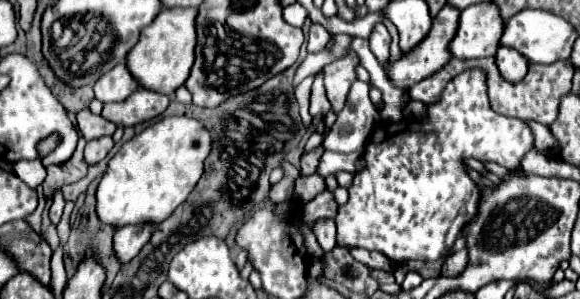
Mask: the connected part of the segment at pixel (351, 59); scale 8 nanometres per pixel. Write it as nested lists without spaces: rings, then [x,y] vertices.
[[[351,50],[345,58],[325,66],[325,70],[323,70],[327,98],[329,98],[329,102],[337,114],[345,106],[349,88],[357,78],[357,66],[359,66],[359,56]]]

